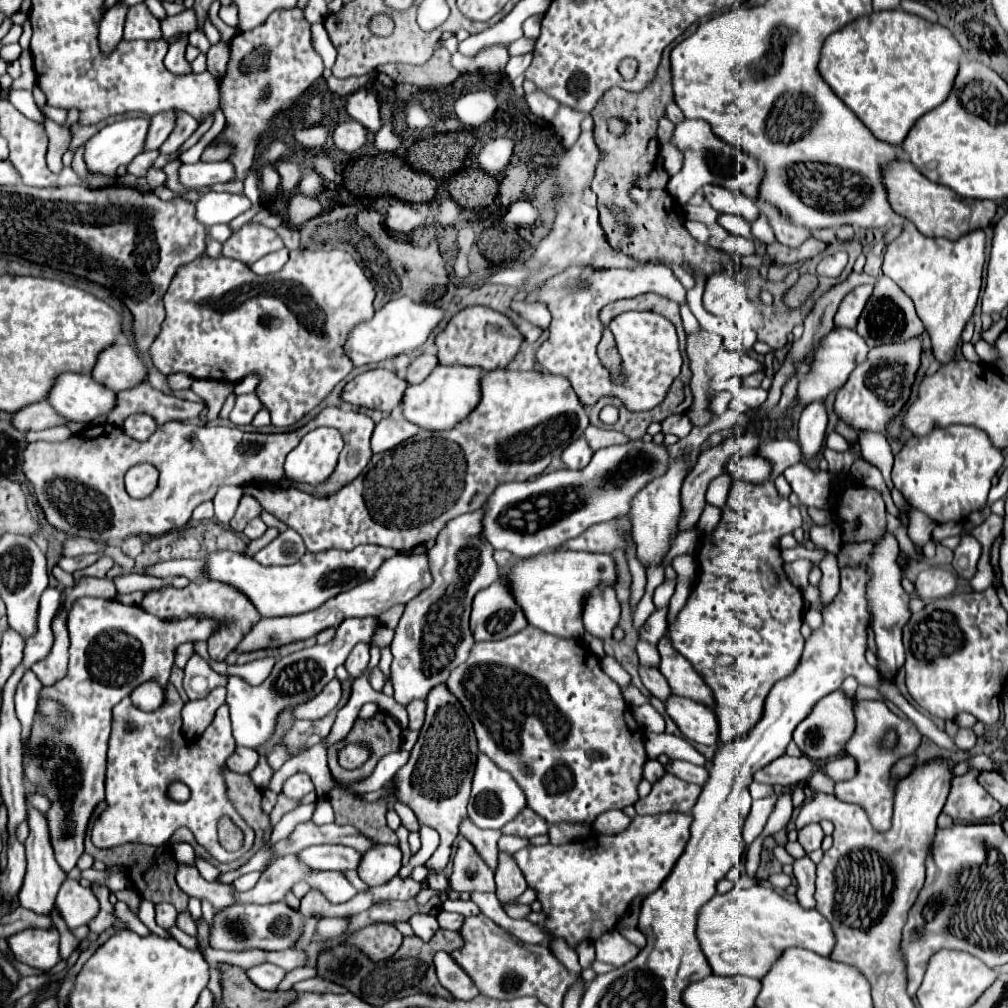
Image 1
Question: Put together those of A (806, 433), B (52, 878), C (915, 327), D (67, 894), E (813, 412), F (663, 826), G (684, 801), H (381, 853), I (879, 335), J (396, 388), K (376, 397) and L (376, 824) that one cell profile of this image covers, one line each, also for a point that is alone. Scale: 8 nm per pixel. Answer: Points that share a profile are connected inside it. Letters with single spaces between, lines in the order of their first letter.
A E
B
C I
D
F
G
H
J K
L

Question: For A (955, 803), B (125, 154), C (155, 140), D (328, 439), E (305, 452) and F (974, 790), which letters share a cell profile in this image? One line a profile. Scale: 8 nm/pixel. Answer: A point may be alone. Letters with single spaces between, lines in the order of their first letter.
A F
B
C
D E

